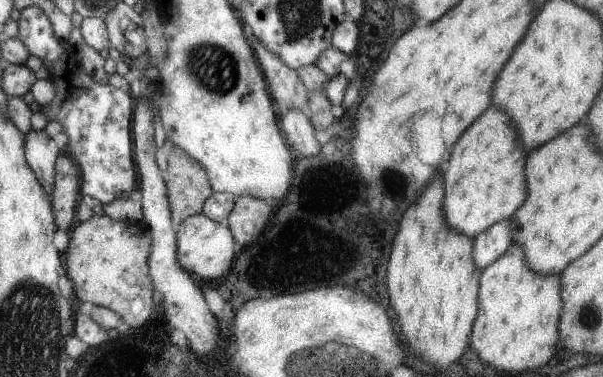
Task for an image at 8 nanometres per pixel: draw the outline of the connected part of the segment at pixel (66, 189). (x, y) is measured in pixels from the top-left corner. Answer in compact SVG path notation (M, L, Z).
M62 152L55 161L55 185L52 192L52 205L55 209L56 225L66 230L74 219L78 193L81 192L81 171L74 161Z

